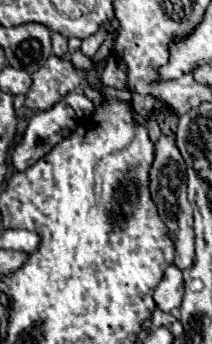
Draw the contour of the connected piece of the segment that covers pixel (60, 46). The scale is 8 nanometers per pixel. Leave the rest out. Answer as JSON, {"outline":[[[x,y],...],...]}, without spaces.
{"outline":[[[52,33],[52,55],[66,57],[66,53],[68,53],[68,39],[62,37],[60,33]]]}

